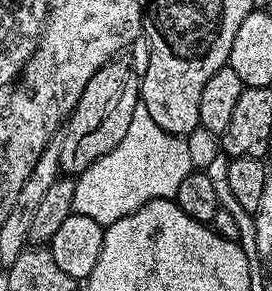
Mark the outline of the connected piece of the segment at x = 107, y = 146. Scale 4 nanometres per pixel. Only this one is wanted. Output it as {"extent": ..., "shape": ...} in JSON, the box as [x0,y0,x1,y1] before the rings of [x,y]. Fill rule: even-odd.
{"extent":[60,60,141,176],"shape":[[[124,60],[107,62],[94,76],[90,76],[90,84],[86,84],[86,92],[78,100],[62,130],[60,143],[60,168],[65,175],[79,176],[90,168],[102,156],[114,152],[118,144],[122,144],[122,136],[130,128],[130,120],[134,120],[134,108],[141,105],[140,75],[135,74],[131,65]]]}

